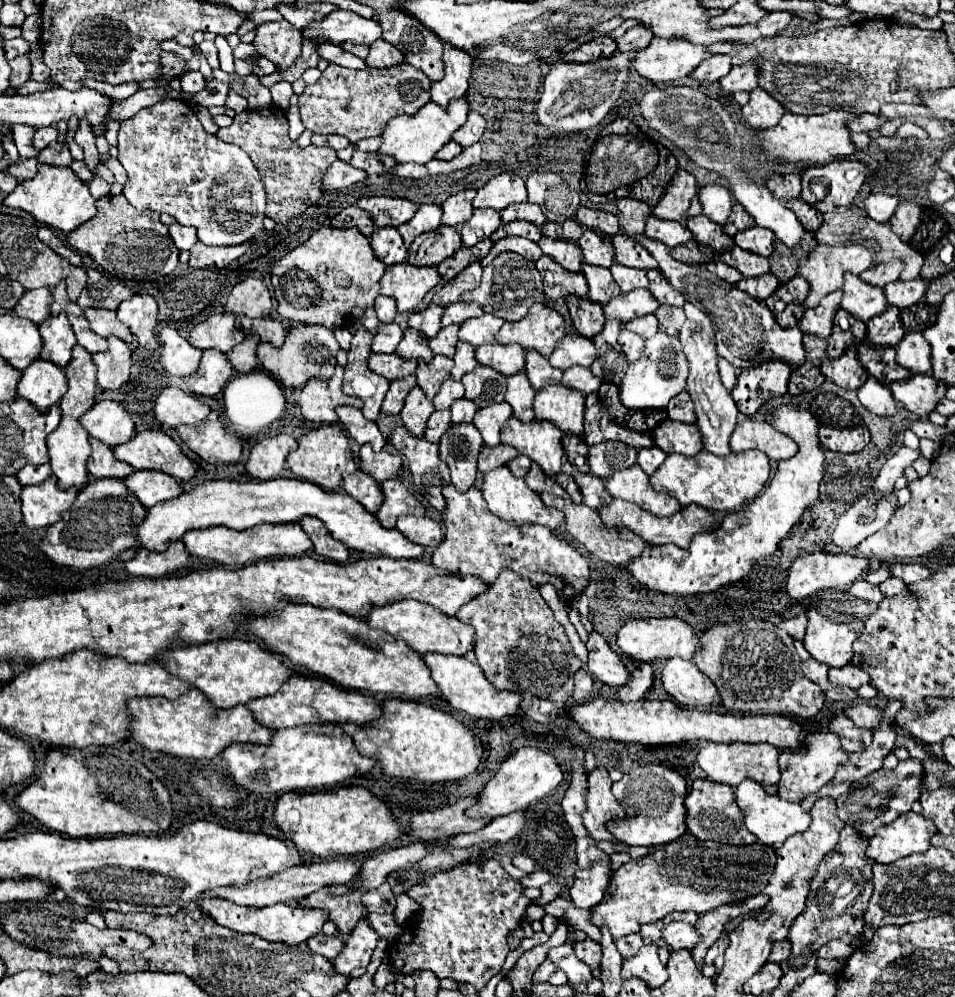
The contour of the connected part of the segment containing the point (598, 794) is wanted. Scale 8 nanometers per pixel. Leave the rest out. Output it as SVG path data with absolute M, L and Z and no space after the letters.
M595 767L591 773L589 773L589 779L587 779L587 795L585 795L585 801L587 801L587 811L583 813L583 823L589 831L589 835L595 839L595 841L613 841L613 843L619 843L617 839L613 839L613 835L607 831L605 823L609 819L617 819L621 815L625 815L623 807L617 803L617 799L613 797L611 793L611 777L607 773L605 767Z

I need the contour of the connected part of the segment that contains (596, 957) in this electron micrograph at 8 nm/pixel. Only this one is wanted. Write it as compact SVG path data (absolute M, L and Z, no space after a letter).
M587 937L585 941L575 943L575 955L595 969L601 963L601 945L591 937Z

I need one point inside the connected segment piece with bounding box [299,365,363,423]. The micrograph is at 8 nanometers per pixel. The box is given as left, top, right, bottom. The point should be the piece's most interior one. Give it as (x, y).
(319, 398)

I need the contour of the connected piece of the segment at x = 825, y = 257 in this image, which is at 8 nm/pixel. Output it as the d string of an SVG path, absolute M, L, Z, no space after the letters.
M847 243L847 245L819 245L815 247L807 261L799 267L799 275L809 281L809 297L805 299L805 307L815 307L827 293L837 291L843 287L843 275L847 271L859 275L869 269L873 263L873 249L867 249L861 243Z

